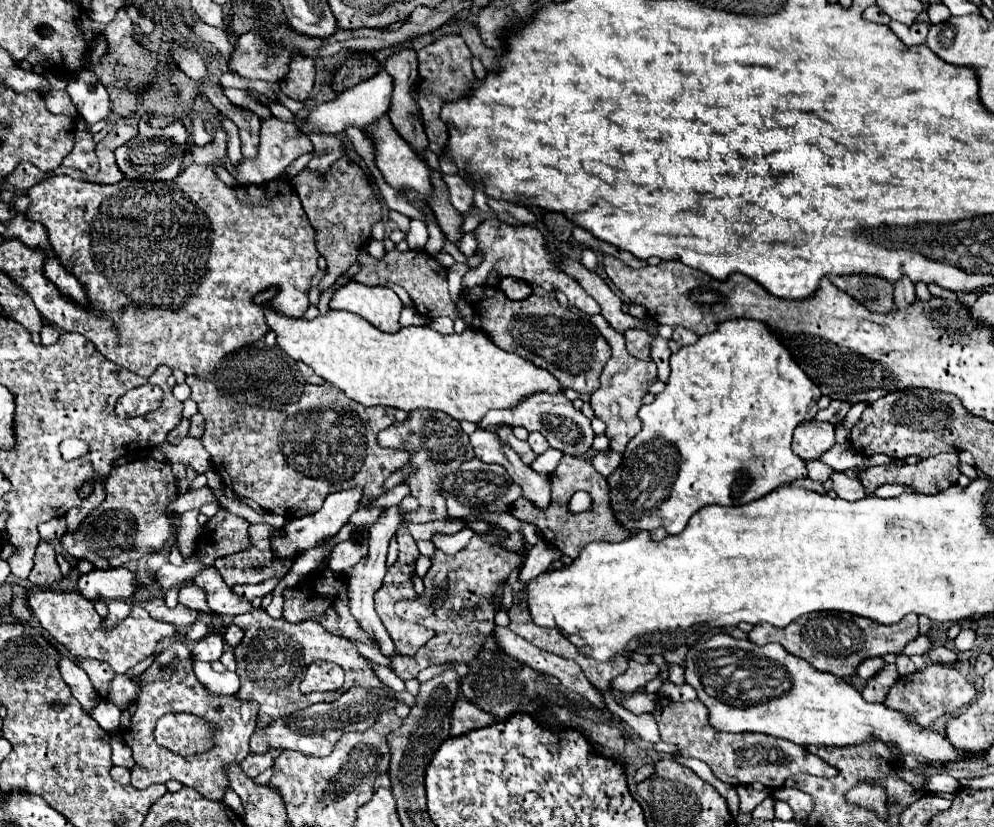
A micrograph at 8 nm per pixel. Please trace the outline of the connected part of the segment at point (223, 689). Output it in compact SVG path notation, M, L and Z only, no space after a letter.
M193 662L193 670L199 678L201 684L205 684L209 694L217 694L217 696L231 696L239 690L239 676L235 672L223 672L217 674L207 662Z

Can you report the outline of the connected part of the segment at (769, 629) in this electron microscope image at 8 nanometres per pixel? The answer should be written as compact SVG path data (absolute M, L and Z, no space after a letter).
M819 612L819 614L807 614L805 618L799 618L791 622L787 628L779 630L771 624L757 624L749 632L749 640L763 646L767 642L783 644L783 648L803 660L807 660L811 666L837 674L839 678L849 678L857 674L857 666L867 658L879 658L889 652L901 654L903 648L919 636L919 624L915 614L907 614L901 622L883 626L879 622L873 622L863 616L847 614L847 612Z

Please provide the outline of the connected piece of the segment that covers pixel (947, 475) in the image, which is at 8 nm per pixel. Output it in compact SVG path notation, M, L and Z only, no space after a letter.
M937 454L937 456L931 456L927 460L917 462L915 466L883 464L883 466L873 466L873 468L859 472L859 480L865 486L867 494L873 494L883 484L903 484L903 486L911 486L915 492L939 494L941 490L947 490L949 486L957 484L959 476L961 476L961 472L959 472L959 456L957 454Z

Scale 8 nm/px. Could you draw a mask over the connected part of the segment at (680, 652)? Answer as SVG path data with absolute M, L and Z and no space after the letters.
M679 646L677 650L665 650L665 652L663 652L663 658L665 658L667 662L683 664L683 660L685 660L685 654L687 654L687 646Z

